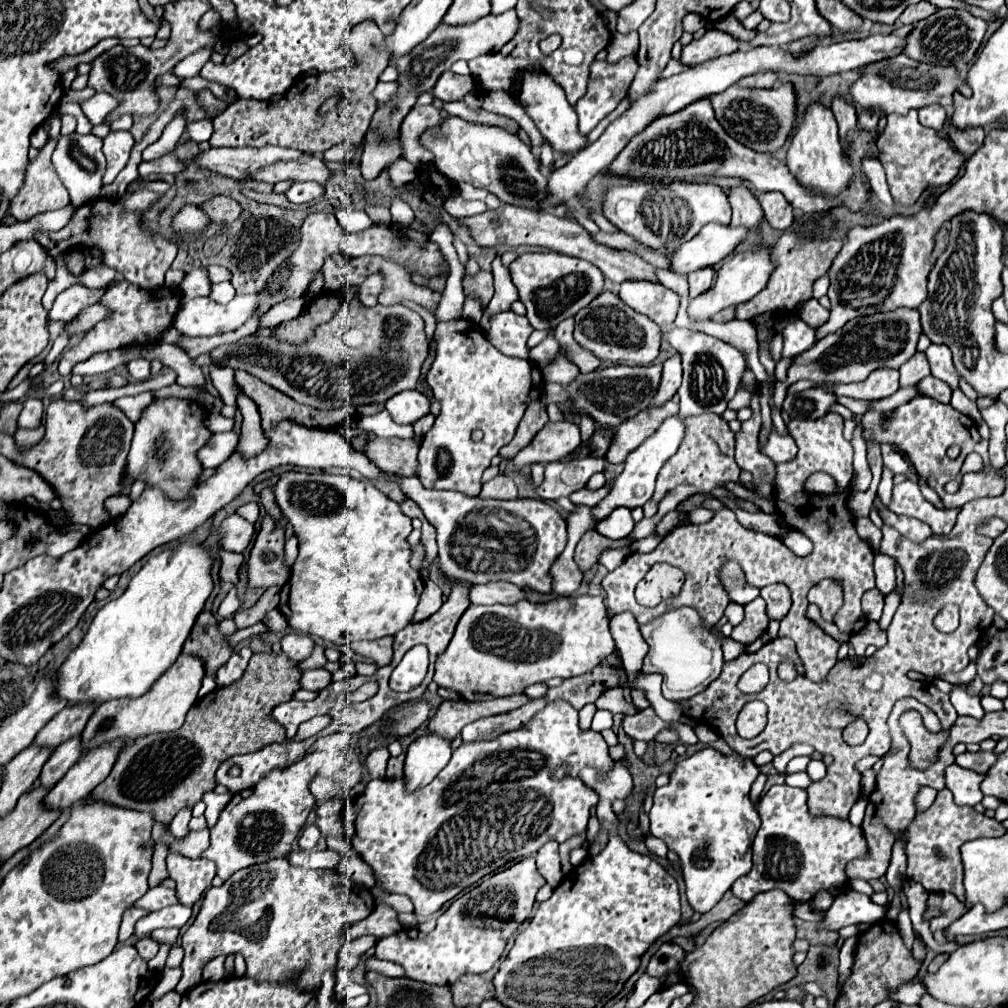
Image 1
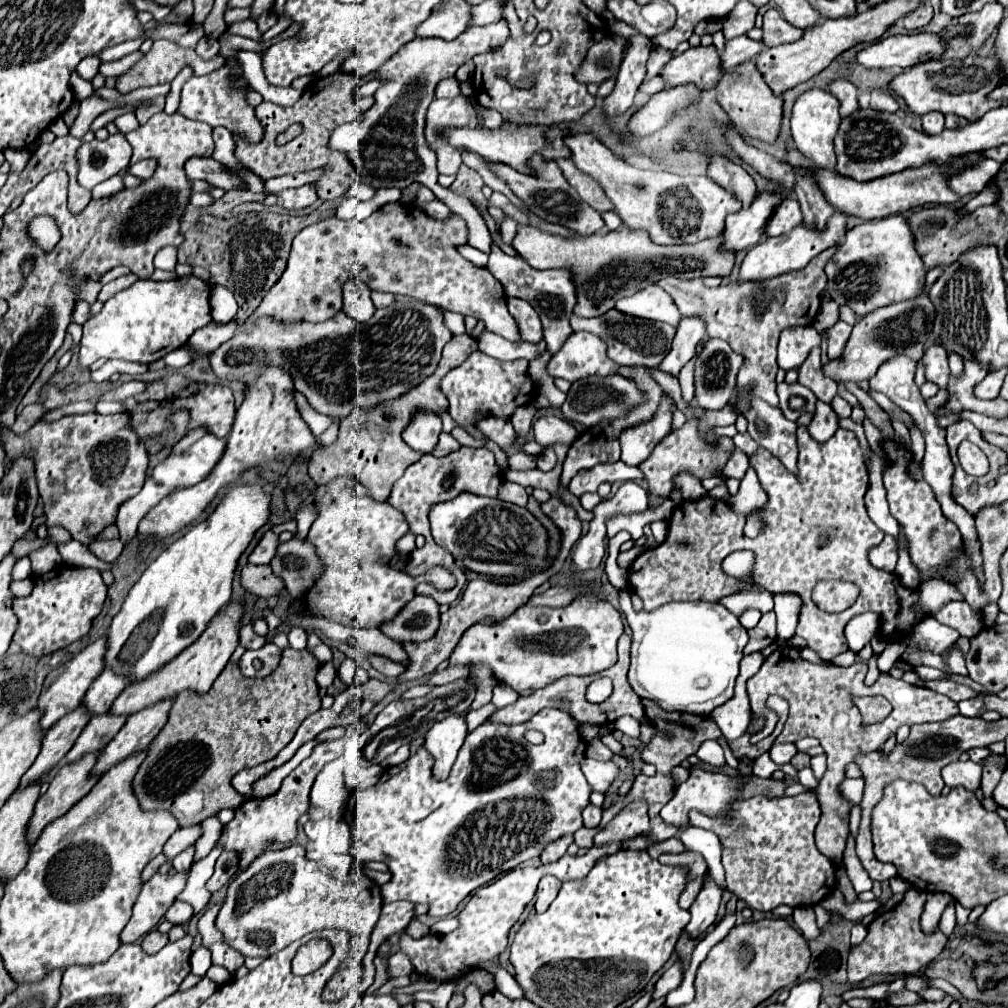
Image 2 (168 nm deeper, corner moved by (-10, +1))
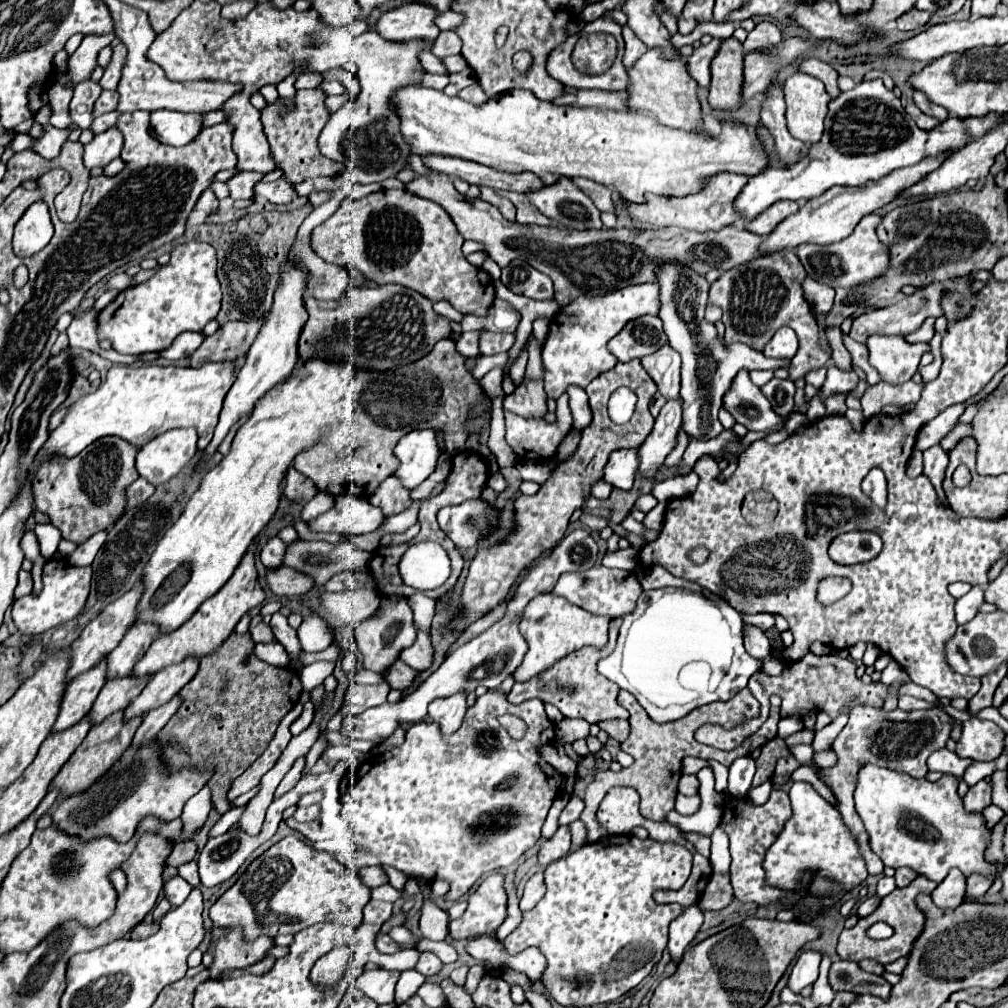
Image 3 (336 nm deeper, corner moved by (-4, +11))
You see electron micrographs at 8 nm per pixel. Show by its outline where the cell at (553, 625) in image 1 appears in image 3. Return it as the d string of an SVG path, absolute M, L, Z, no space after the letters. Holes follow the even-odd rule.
M541 593L533 597L519 621L519 631L525 637L529 649L521 661L521 665L515 669L513 679L515 681L529 681L531 677L537 677L541 671L549 669L559 659L567 657L569 653L583 649L583 647L597 647L603 649L607 645L607 631L609 631L611 617L605 615L593 615L577 605L571 605L563 597Z

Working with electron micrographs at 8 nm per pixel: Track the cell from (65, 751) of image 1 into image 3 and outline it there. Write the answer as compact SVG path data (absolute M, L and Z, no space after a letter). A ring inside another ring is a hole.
M123 677L117 681L107 681L101 689L99 697L95 699L91 711L87 713L87 719L91 725L103 723L109 715L123 711L147 685L147 681L133 681L133 677Z

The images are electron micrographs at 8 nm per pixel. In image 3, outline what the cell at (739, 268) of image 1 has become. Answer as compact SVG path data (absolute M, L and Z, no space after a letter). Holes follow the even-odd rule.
M927 157L925 161L921 161L913 167L897 169L897 171L889 173L887 177L881 177L879 181L869 181L867 185L861 185L861 187L845 187L845 185L831 187L821 197L809 199L805 203L805 207L801 207L797 213L783 219L769 235L763 237L759 251L763 255L769 255L769 253L783 251L787 247L797 249L799 245L805 245L805 243L829 245L829 243L841 241L855 229L857 221L863 215L869 215L875 209L893 201L897 197L897 193L901 193L901 189L905 189L905 185L913 185L913 181L917 181L917 177L921 177L921 173L929 173L929 169L937 169L937 165L941 165L941 157Z

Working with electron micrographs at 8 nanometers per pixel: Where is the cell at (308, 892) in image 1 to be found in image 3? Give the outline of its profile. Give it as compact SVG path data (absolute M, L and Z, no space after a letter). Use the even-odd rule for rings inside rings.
M289 835L257 857L235 885L211 905L209 915L219 927L239 927L245 941L299 931L319 921L333 921L357 931L369 899L371 889L363 885L353 869L339 865L329 853L315 851L311 845Z

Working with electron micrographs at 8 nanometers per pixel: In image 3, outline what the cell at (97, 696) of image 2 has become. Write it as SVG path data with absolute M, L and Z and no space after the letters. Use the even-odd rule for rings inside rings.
M149 625L131 627L121 639L121 643L105 657L107 679L125 677L133 669L133 665L145 655L155 635L157 635L157 629L149 629Z

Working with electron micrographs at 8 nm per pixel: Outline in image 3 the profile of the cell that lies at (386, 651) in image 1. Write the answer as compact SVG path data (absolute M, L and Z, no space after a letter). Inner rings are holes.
M397 659L383 675L385 675L385 681L393 689L407 689L411 685L413 677L417 675L417 671L413 671L409 665L405 665L401 659Z

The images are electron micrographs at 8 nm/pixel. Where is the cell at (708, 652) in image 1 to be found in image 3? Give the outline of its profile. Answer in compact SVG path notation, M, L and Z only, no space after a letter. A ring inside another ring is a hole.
M663 587L643 591L631 613L622 618L615 651L601 659L597 671L621 689L633 693L649 717L657 723L675 721L685 717L691 709L713 703L729 701L737 691L747 687L749 677L761 669L761 661L753 659L743 647L743 621L741 615L727 603L717 603L703 593L693 593L677 587Z

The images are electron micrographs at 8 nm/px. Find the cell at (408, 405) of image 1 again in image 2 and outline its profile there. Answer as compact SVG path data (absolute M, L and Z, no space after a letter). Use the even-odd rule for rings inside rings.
M421 411L413 417L409 427L403 431L403 441L413 451L427 455L427 453L435 451L437 441L439 441L439 433L441 433L441 419L437 415Z

